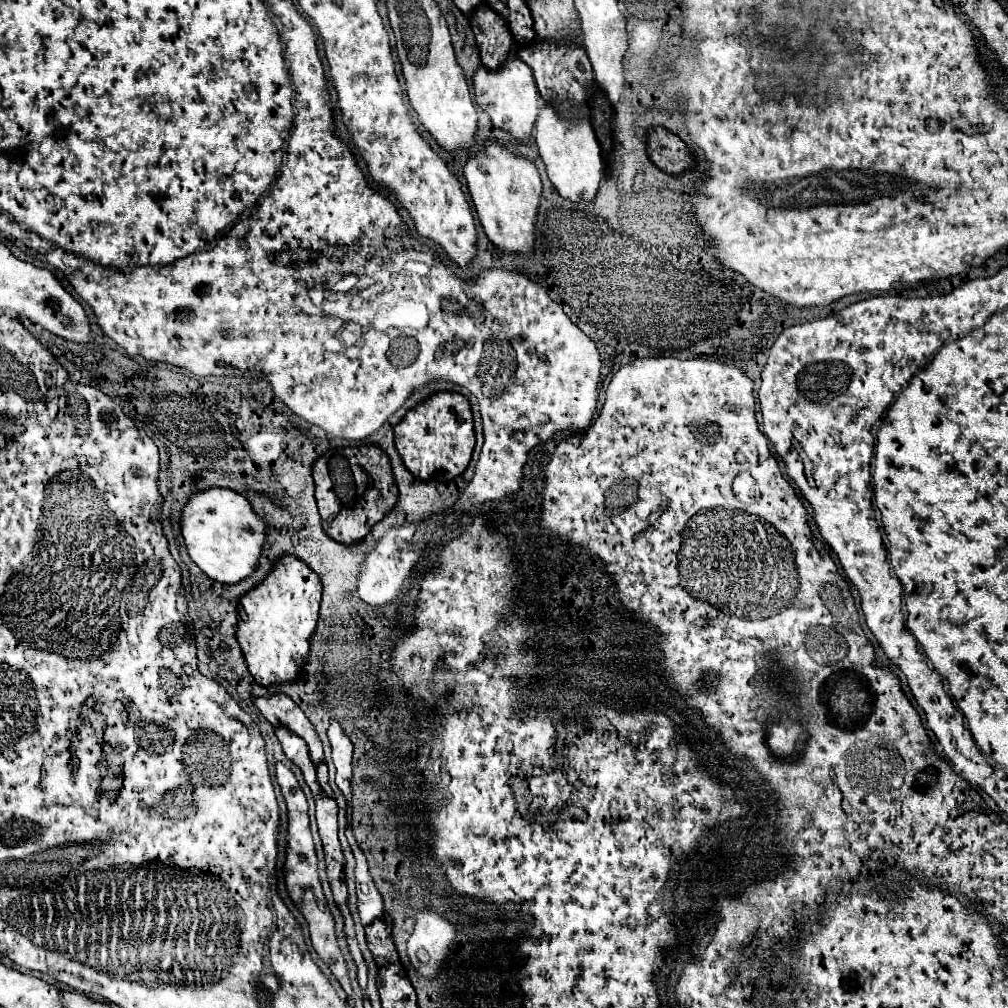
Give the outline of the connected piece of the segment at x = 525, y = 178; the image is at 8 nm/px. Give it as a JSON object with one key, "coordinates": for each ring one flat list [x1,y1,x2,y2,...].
{"coordinates":[[487,140,487,150,473,154,463,172,477,216,491,244,503,252,531,256,535,248,535,218,543,192,537,168,529,160,505,150,499,142]]}

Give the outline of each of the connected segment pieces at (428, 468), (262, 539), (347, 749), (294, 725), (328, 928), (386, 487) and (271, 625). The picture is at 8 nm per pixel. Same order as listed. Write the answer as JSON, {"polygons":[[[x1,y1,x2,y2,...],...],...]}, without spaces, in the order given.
{"polygons":[[[437,392,395,426,395,448,407,470,419,480,431,480,435,474,453,480,469,466,475,446,473,418,469,402,461,394]],[[211,488,195,494,183,508,181,532,191,560,213,580,237,584,249,578,257,566,267,542,267,518,251,510,251,502,241,494,225,488]],[[331,722,329,726,329,740,333,748,333,764,337,768,337,786,343,794,351,794,351,776,353,776,353,742,345,734,339,722]],[[273,694,271,698,253,698,253,702,275,728,283,726,307,742,311,760,317,768,317,780,319,780,323,792,327,796,335,798,335,794,329,786,329,780,327,780,327,764,325,764,325,756,323,756,323,744,321,744,319,736,315,734,315,728,311,726,309,718,303,714,303,710,299,710,299,706,283,694]],[[277,764,277,782,281,786,281,792,285,796,287,802,287,816,289,816,289,832,287,832,287,862,285,862,285,884,289,890,289,896,293,900,293,904,299,908,299,912,305,916,305,920,309,922,309,930,311,930,311,942,319,954,319,958,329,964,329,968,333,970,335,978,339,980,339,984,343,986,343,990,347,994,353,994,351,988,351,980,347,976,347,964,343,958,343,952,339,948,337,942,337,934,335,934,335,920,331,916,331,910,327,906,323,888,321,888,321,880,319,880,319,872,317,872,317,854,315,854,315,844,313,844,313,836,309,830,309,816,307,816,307,800,305,794,295,778,295,774,291,772,291,768,287,768,285,764]],[[377,446,339,448,331,454,323,454,313,464,313,480,323,530,339,544,359,544,369,536,373,524,393,510,395,498,399,498,399,494,395,494,395,478,389,458]],[[295,556,277,560,273,572,241,598,237,640,257,684,267,688,269,684,295,682,303,676,307,654,311,650,311,634,315,634,319,622,319,604,319,576]]]}

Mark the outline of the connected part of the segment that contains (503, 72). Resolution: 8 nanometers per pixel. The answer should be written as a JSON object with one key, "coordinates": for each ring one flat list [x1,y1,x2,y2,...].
{"coordinates":[[509,58,497,72,479,66,475,78,475,100,491,116,493,126,509,132,519,144,525,144,531,134,535,120,539,116,539,92,533,78,533,70,521,58]]}

